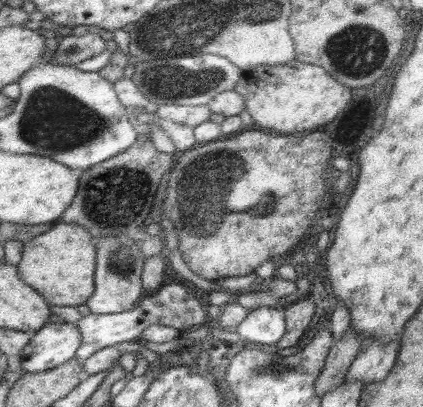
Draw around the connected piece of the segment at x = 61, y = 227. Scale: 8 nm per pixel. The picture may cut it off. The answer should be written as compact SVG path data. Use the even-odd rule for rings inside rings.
M57 221L47 231L24 241L22 247L21 260L16 268L23 283L32 287L47 304L76 307L86 303L94 290L95 247L91 243L91 235L83 227Z

